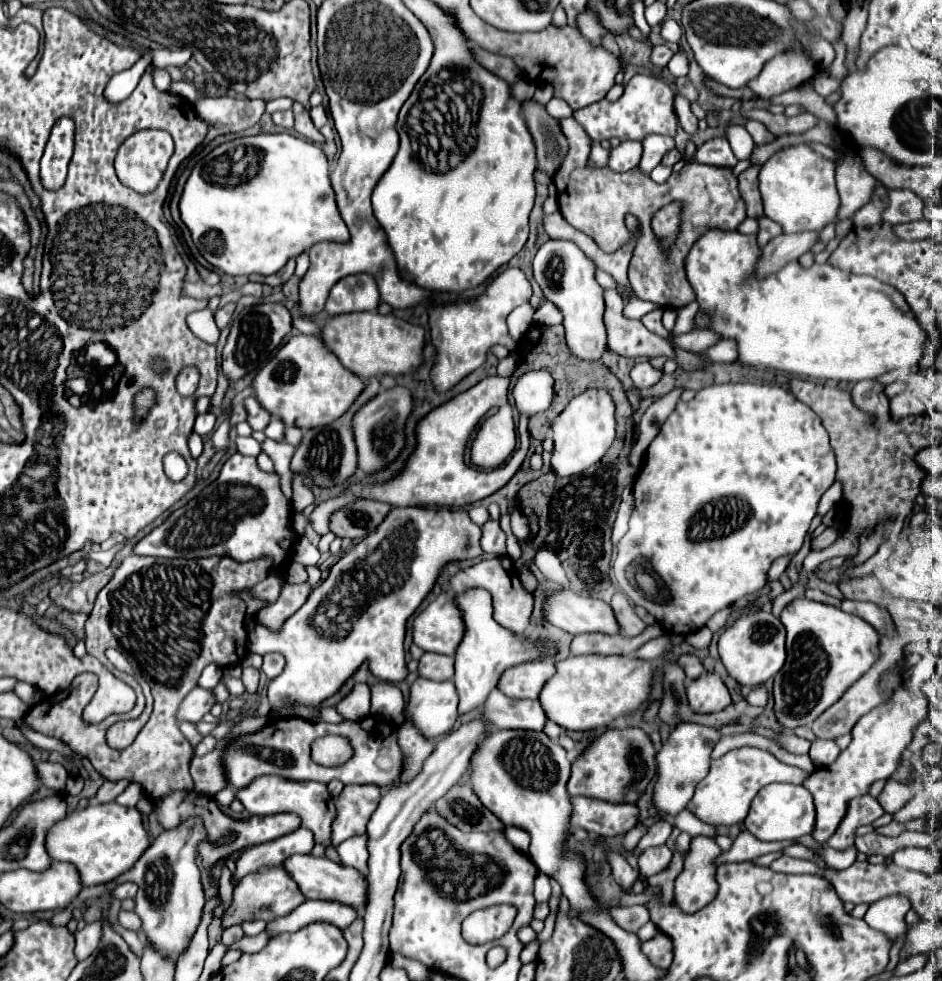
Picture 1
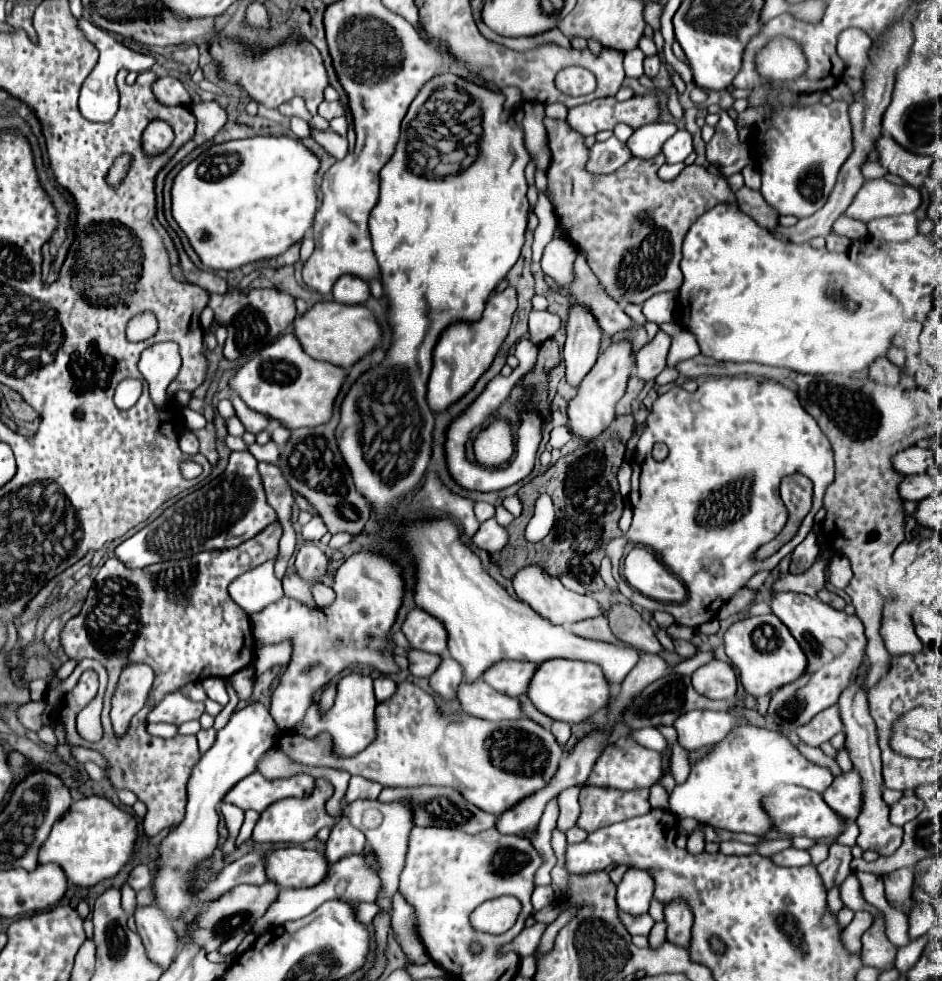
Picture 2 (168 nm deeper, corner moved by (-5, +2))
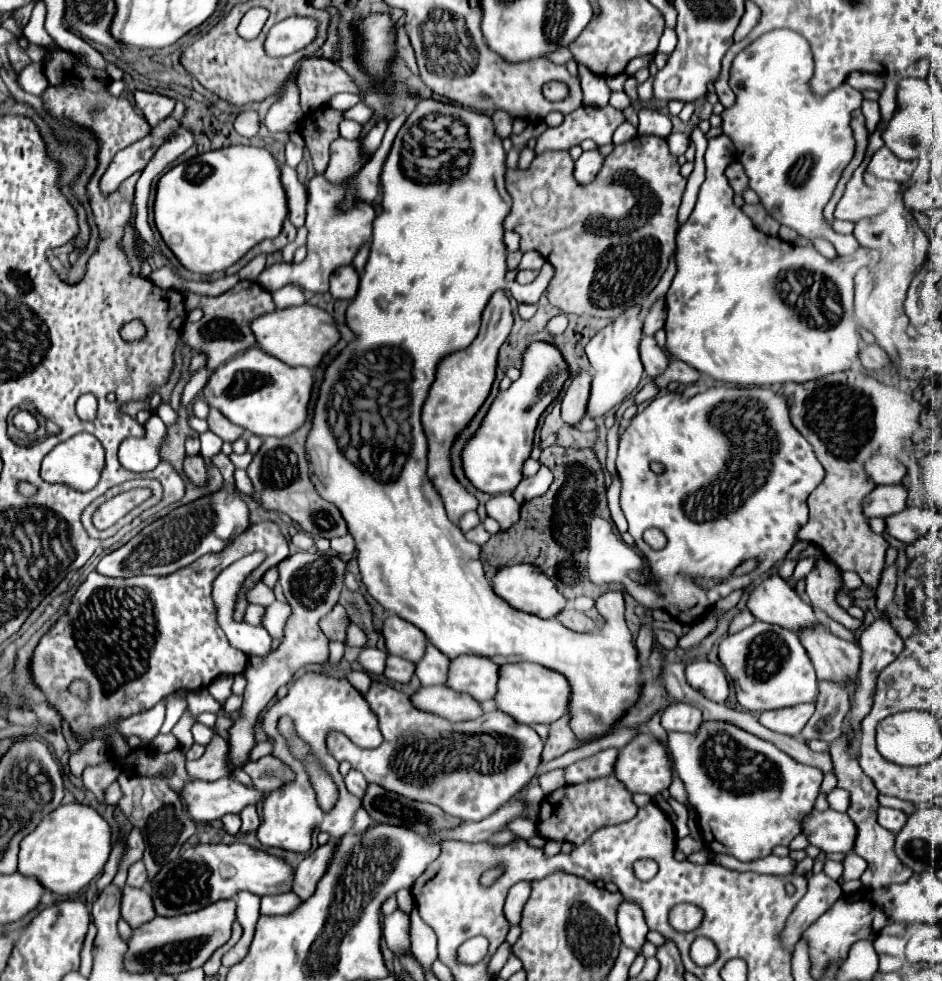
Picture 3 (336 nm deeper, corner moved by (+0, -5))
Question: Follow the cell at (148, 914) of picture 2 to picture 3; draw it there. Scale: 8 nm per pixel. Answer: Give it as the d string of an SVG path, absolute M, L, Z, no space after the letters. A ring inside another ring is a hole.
M126 886L122 892L122 918L130 924L130 928L136 930L148 920L152 920L154 916L156 912L154 912L150 894L146 894L144 890Z

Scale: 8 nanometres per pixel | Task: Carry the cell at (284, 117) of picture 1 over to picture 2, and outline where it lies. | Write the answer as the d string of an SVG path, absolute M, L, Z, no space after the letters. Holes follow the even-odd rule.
M293 117L293 119L291 119L291 131L293 131L297 137L301 137L301 139L305 139L305 137L311 135L311 133L309 133L309 125L307 125L303 119L299 119L299 117Z

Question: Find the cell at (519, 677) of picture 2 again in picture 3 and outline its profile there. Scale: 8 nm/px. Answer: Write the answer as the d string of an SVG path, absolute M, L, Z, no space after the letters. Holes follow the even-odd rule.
M460 656L450 662L448 686L456 692L474 696L476 700L492 700L496 696L496 682L500 678L500 666L490 658Z

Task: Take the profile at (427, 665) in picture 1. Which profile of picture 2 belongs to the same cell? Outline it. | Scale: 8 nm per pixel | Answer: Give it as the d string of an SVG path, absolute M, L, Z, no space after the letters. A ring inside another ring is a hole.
M409 651L407 659L409 659L409 671L415 677L431 677L433 669L437 669L437 665L441 663L439 655L431 655L425 651Z

